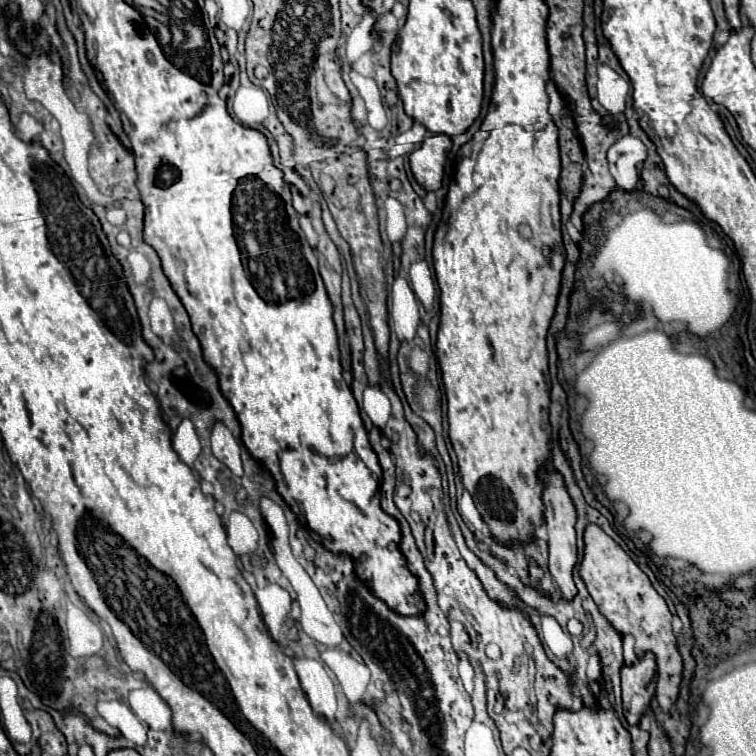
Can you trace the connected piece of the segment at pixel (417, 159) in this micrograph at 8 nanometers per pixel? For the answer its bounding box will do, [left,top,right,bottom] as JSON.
[410,135,450,191]

